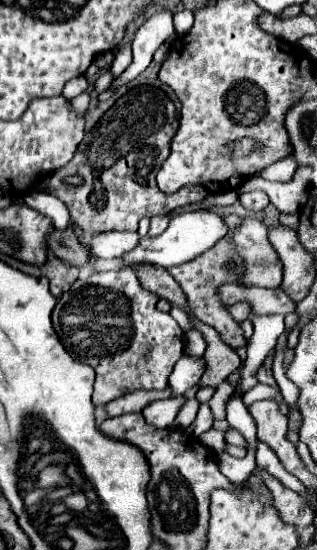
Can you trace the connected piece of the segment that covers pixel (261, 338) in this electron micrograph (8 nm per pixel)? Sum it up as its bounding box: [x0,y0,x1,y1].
[234,312,284,396]

